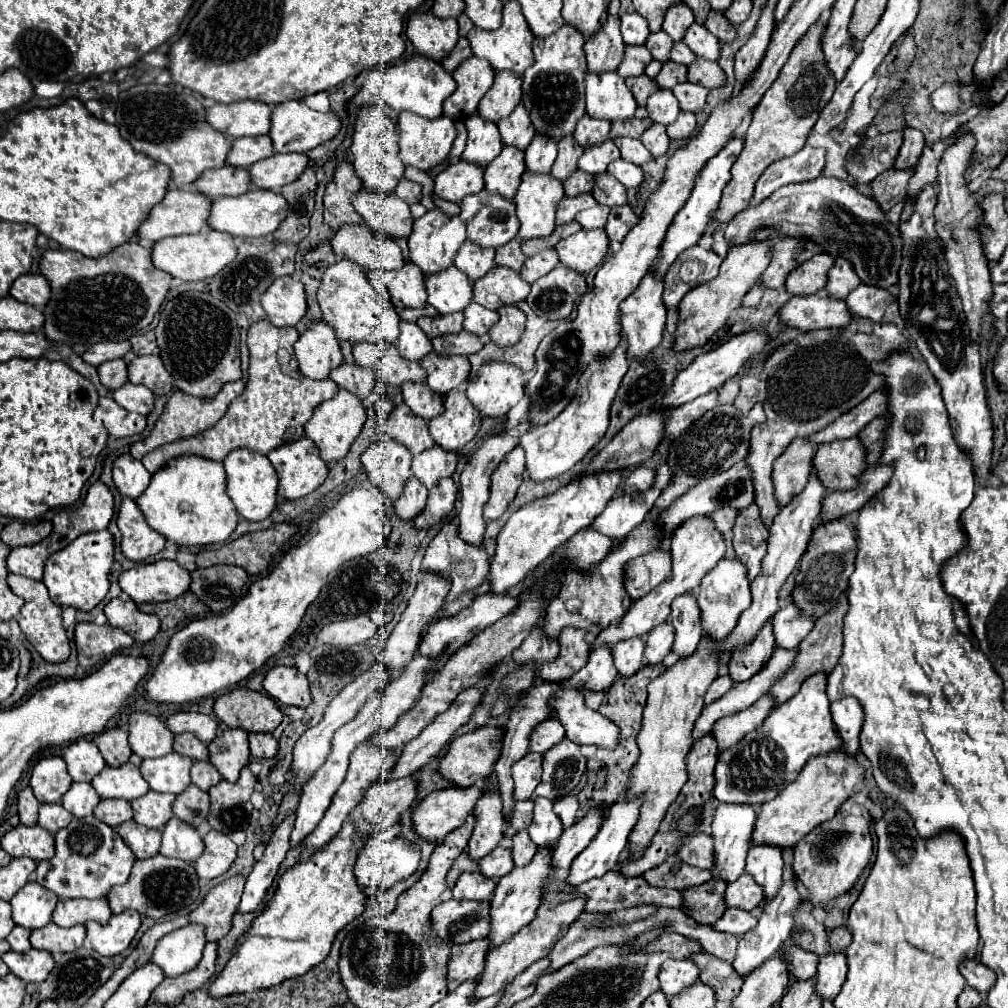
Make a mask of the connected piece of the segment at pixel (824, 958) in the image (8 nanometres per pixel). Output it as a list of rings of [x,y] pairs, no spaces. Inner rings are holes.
[[[827,953],[819,957],[817,991],[823,999],[835,999],[847,977],[845,953]]]

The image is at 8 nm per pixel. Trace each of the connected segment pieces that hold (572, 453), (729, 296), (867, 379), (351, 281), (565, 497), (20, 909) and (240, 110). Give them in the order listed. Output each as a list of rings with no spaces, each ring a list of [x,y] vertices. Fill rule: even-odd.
[[[621,341],[617,349],[613,349],[613,353],[605,357],[605,361],[595,361],[593,365],[587,365],[573,401],[553,421],[545,425],[535,425],[529,433],[521,437],[519,445],[527,453],[527,471],[533,481],[541,483],[573,469],[575,463],[579,463],[589,453],[589,449],[601,441],[609,425],[611,401],[619,389],[623,375],[627,373],[627,367],[629,357],[625,357],[625,341]]]
[[[755,241],[755,243],[737,245],[729,249],[729,255],[721,263],[719,275],[713,281],[691,289],[681,299],[679,321],[677,321],[677,331],[675,331],[677,351],[705,345],[727,323],[729,315],[741,305],[743,295],[759,281],[761,273],[769,265],[769,253],[771,253],[771,241]]]
[[[855,317],[843,329],[821,329],[797,335],[793,341],[777,347],[761,367],[751,367],[743,373],[741,393],[733,405],[741,411],[741,415],[745,415],[753,409],[753,405],[761,403],[767,415],[763,423],[753,425],[749,433],[749,455],[745,457],[745,463],[749,469],[753,469],[755,503],[761,509],[761,517],[757,505],[753,503],[749,509],[739,511],[737,525],[733,525],[733,549],[737,559],[747,565],[749,581],[753,581],[753,577],[757,577],[761,571],[761,559],[765,557],[765,545],[769,537],[765,527],[771,527],[773,517],[779,511],[771,481],[773,461],[797,437],[811,435],[809,441],[815,445],[849,439],[857,437],[857,433],[869,421],[883,417],[887,411],[887,389],[881,389],[885,379],[871,371],[871,363],[885,359],[895,349],[907,347],[907,339],[893,323],[873,323],[869,319]]]
[[[341,259],[325,269],[321,285],[317,291],[317,301],[323,311],[323,319],[335,329],[337,337],[343,341],[389,341],[395,343],[399,337],[399,315],[393,309],[387,293],[379,293],[367,281],[367,275],[355,261]]]
[[[603,471],[583,475],[579,481],[571,481],[569,485],[557,489],[549,497],[535,499],[515,513],[511,513],[509,521],[501,529],[497,537],[497,551],[491,561],[491,593],[505,593],[517,587],[527,573],[535,571],[547,557],[555,553],[557,547],[565,545],[577,531],[589,527],[597,515],[603,513],[607,501],[615,495],[621,485],[621,471]]]
[[[31,881],[11,899],[13,921],[27,929],[39,929],[47,925],[51,923],[51,913],[57,905],[57,899],[59,897],[49,889]]]
[[[237,101],[237,103],[215,103],[205,113],[205,123],[209,123],[219,133],[225,133],[233,139],[247,135],[265,135],[269,133],[271,107],[261,101]]]

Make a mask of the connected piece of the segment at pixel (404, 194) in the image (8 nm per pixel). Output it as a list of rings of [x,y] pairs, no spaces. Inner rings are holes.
[[[401,179],[397,189],[395,189],[395,195],[401,197],[405,203],[419,203],[421,201],[421,185],[415,183],[415,181],[407,181],[407,179]]]

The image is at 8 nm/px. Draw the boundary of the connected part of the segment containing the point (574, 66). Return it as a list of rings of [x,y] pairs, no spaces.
[[[563,25],[553,33],[553,37],[543,39],[543,49],[533,43],[535,63],[523,73],[523,105],[529,109],[531,123],[543,135],[553,139],[561,139],[575,131],[577,119],[585,115],[585,53],[583,53],[585,37],[573,29],[573,25]]]

